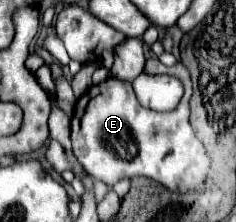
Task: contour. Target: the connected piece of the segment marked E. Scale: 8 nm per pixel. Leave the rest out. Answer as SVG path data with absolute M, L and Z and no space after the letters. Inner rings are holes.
M158 57L146 61L148 73L168 73L182 81L184 95L174 111L156 113L148 107L140 107L132 89L132 83L120 81L116 77L106 79L78 99L72 115L72 149L80 165L94 179L114 185L120 179L130 179L136 175L154 179L162 183L172 193L192 193L204 191L208 183L210 155L202 141L194 135L188 123L188 101L192 95L192 81L182 63L166 67ZM112 99L112 101L110 101Z

